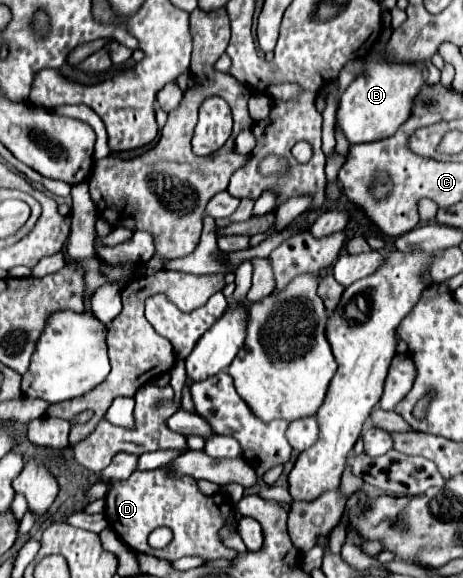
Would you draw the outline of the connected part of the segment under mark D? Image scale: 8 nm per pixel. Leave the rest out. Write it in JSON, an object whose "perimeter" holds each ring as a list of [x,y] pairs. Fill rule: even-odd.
{"perimeter":[[[163,469],[155,471],[135,471],[127,481],[113,481],[105,499],[105,517],[109,527],[129,545],[133,551],[147,553],[159,559],[175,561],[185,555],[201,555],[207,561],[233,559],[237,551],[227,549],[219,539],[219,529],[233,505],[219,495],[203,495],[191,477],[167,477]],[[157,527],[169,527],[173,531],[173,541],[165,549],[151,549],[147,537]]]}

